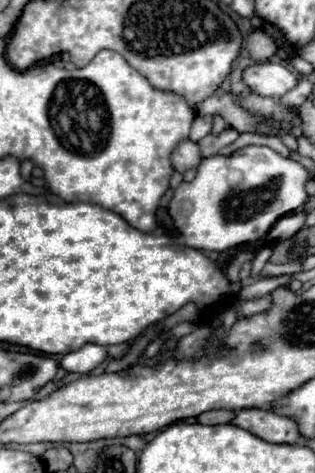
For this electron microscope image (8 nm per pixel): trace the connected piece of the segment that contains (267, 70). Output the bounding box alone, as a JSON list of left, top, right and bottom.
[244,61,298,99]

